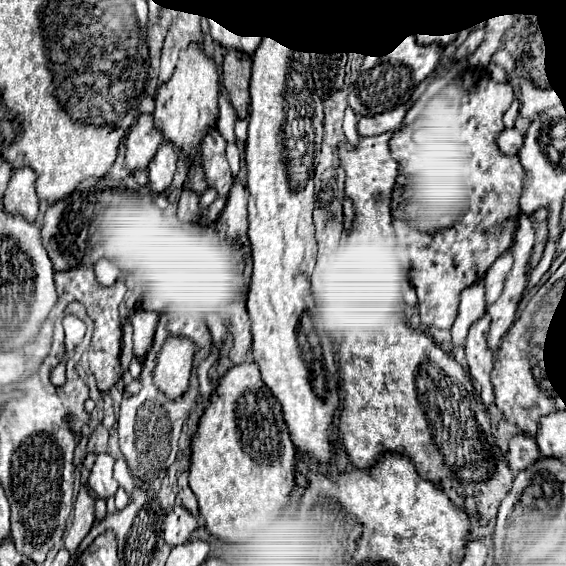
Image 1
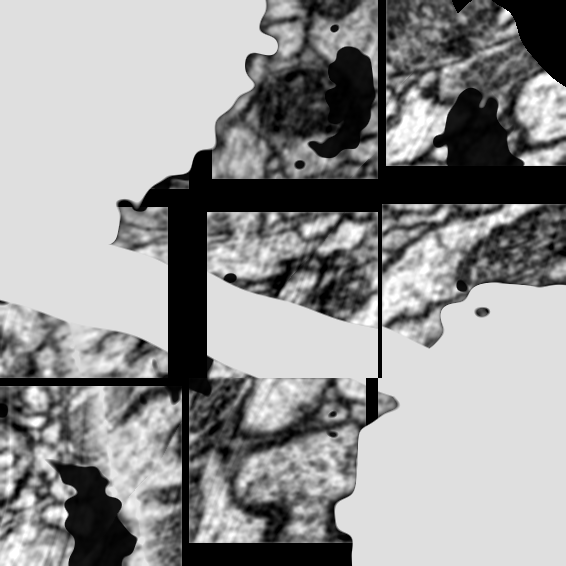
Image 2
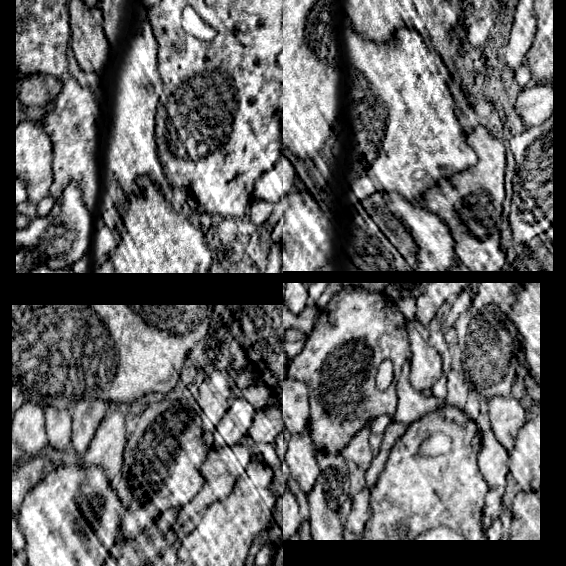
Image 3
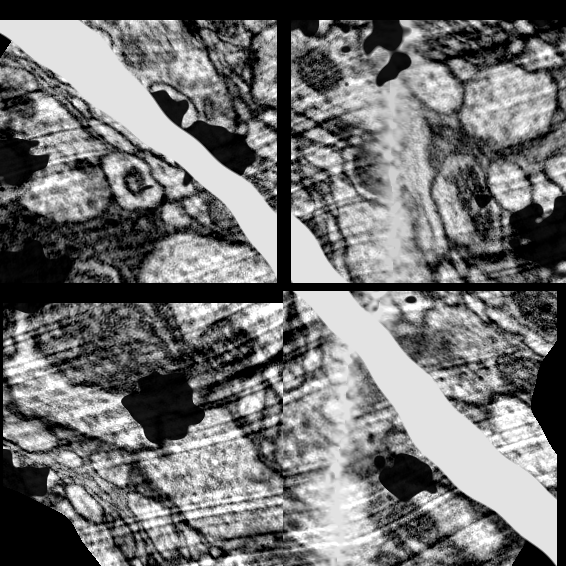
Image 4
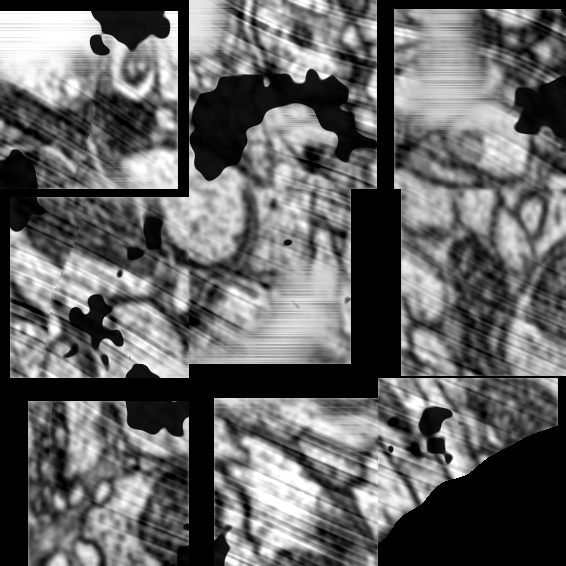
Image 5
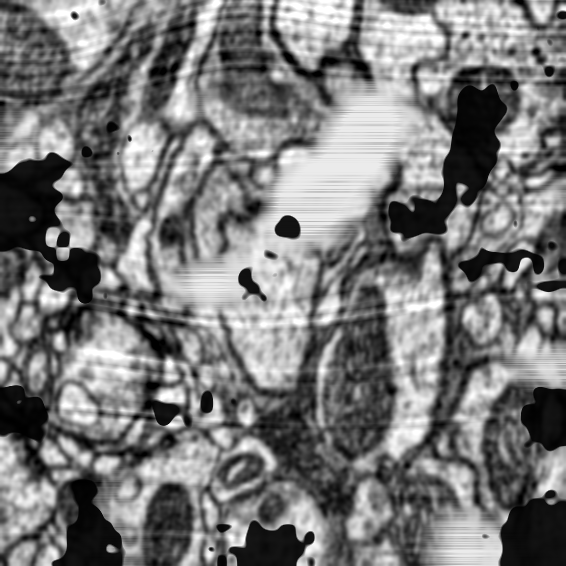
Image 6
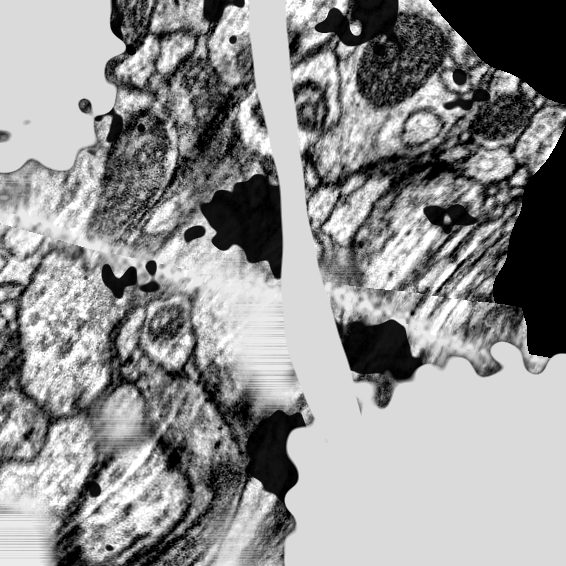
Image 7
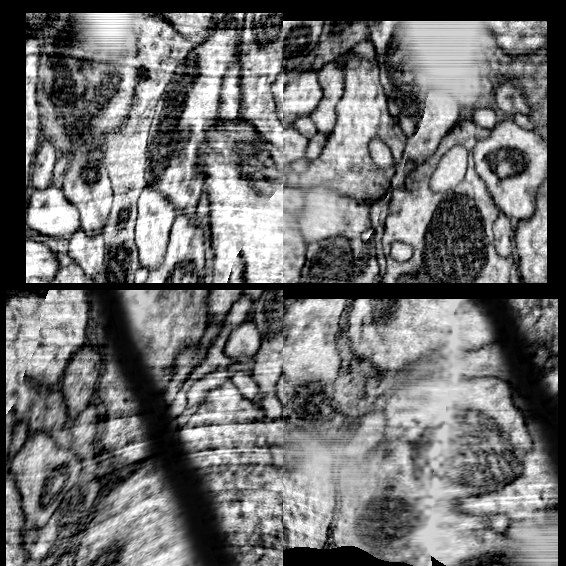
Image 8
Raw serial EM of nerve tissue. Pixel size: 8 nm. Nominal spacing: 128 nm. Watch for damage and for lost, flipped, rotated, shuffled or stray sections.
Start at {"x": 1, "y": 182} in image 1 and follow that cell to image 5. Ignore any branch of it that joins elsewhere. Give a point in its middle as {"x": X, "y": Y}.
{"x": 513, "y": 247}

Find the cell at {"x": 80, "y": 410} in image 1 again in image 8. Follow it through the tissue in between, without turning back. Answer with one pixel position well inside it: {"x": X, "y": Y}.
{"x": 348, "y": 168}

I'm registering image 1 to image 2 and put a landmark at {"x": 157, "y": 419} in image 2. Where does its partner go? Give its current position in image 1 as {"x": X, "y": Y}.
{"x": 207, "y": 415}

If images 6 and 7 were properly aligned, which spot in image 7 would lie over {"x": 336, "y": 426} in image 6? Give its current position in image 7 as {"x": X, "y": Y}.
{"x": 167, "y": 121}

